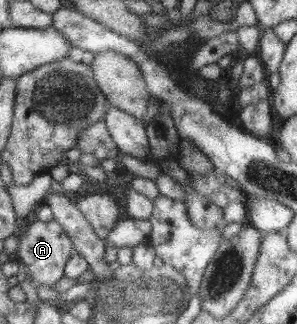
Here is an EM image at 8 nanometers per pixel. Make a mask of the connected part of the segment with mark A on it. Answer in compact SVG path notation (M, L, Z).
M36 220L31 224L24 222L20 226L18 236L21 238L19 246L19 258L20 264L30 273L32 282L40 286L54 286L55 282L58 282L62 276L65 276L65 268L67 262L73 257L72 237L62 227L62 224L58 223L58 220L52 220L48 223L42 220Z

